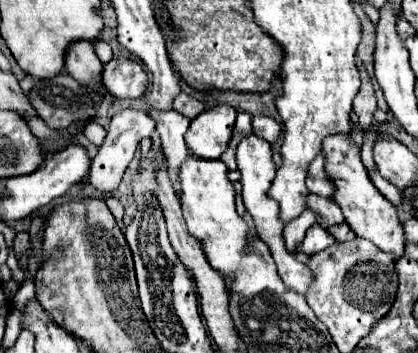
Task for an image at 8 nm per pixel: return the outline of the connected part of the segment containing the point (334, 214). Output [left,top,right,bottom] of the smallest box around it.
[307,194,345,228]

